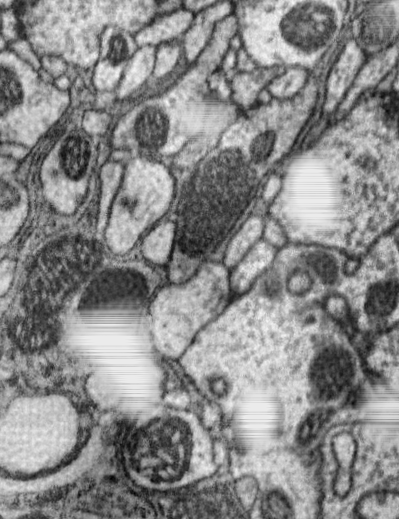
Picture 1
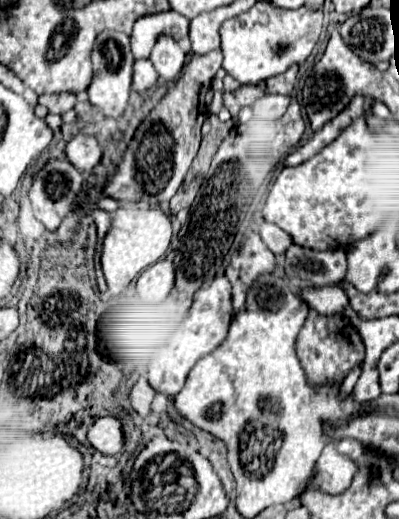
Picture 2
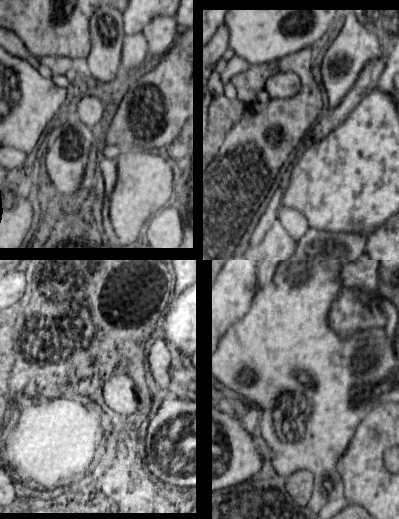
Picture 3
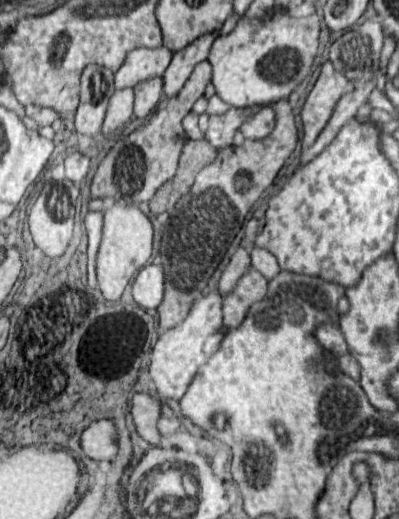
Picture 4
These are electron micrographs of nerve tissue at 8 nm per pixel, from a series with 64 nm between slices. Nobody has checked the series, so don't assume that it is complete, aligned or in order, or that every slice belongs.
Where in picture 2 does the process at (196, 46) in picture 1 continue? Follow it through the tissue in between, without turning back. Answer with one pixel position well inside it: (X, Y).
(205, 34)

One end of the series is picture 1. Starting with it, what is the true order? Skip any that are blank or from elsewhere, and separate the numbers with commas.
1, 4, 3, 2

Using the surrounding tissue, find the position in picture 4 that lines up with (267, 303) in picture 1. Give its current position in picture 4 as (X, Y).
(268, 335)

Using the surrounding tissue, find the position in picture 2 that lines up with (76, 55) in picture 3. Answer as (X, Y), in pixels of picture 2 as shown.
(74, 92)

